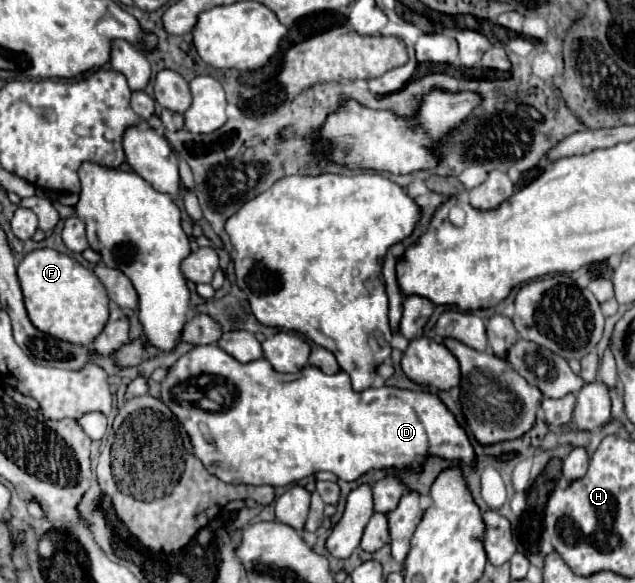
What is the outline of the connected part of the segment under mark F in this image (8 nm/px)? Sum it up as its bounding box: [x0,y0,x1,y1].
[18,249,108,345]

